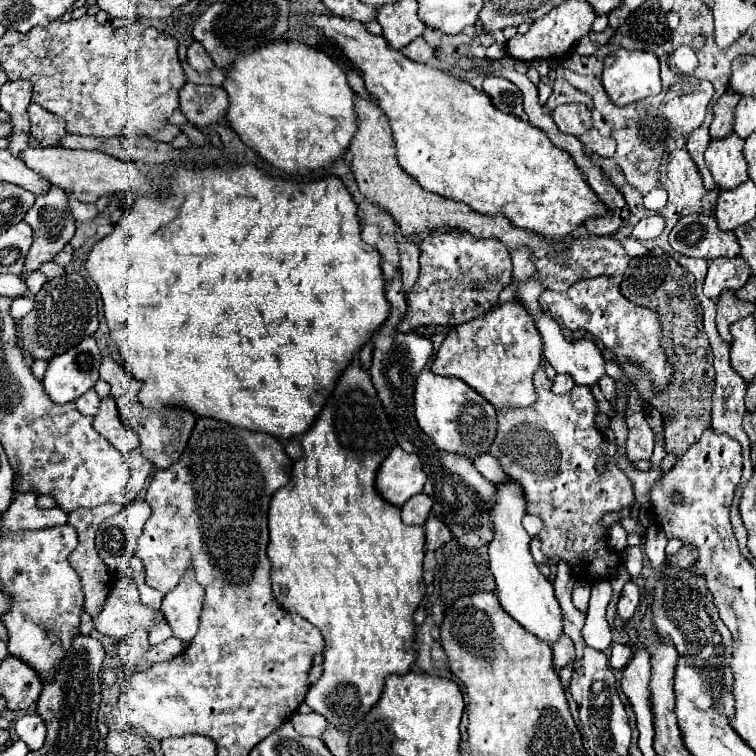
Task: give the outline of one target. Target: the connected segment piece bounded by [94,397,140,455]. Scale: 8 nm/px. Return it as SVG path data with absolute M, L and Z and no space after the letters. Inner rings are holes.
M106 397L102 399L102 405L100 405L100 411L98 415L94 417L94 429L104 437L108 439L118 451L122 451L124 455L138 449L140 447L140 439L134 431L130 431L120 415L118 415L118 407L116 407L116 401L112 397Z

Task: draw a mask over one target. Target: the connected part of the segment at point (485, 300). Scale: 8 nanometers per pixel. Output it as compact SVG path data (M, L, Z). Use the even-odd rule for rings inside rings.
M440 227L426 235L426 239L420 243L420 275L410 293L406 295L406 315L398 325L398 331L410 333L418 331L422 325L460 325L474 317L484 315L484 309L490 309L498 303L498 295L504 287L508 287L512 277L512 265L508 249L498 239L478 239L462 229L448 229Z

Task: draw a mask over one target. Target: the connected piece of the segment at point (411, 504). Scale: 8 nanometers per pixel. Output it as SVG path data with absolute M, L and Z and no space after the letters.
M426 493L414 495L410 501L402 507L402 521L406 525L424 525L432 509L432 499Z

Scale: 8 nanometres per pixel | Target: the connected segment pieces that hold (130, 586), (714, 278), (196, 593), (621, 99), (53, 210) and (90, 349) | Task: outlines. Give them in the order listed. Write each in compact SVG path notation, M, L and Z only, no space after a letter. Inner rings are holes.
M120 579L108 593L100 613L92 615L94 631L110 635L114 639L126 637L136 629L148 631L152 627L154 613L140 603L138 589L132 579Z
M718 257L710 261L708 275L704 281L704 295L708 299L718 299L724 289L738 291L750 277L750 267L744 263L744 259L738 257Z
M192 571L180 579L180 583L164 595L162 613L166 615L168 625L172 627L174 637L182 641L192 641L198 631L198 621L202 615L204 589L196 583Z
M620 47L616 55L608 55L604 59L604 73L602 73L602 85L616 105L628 105L640 99L646 99L650 95L656 95L660 91L660 67L658 57L648 51L628 51Z
M52 185L44 191L38 193L34 199L34 205L28 209L28 213L24 215L24 221L32 227L34 231L34 243L28 251L28 259L26 259L26 269L22 273L22 277L26 277L26 273L36 271L44 261L50 261L56 253L60 253L60 249L72 239L74 235L74 217L68 211L68 199L66 199L66 191L62 191L58 185Z
M88 337L64 355L48 361L48 369L42 381L44 391L58 405L76 401L80 395L94 389L98 381L98 363L100 349L96 341Z

